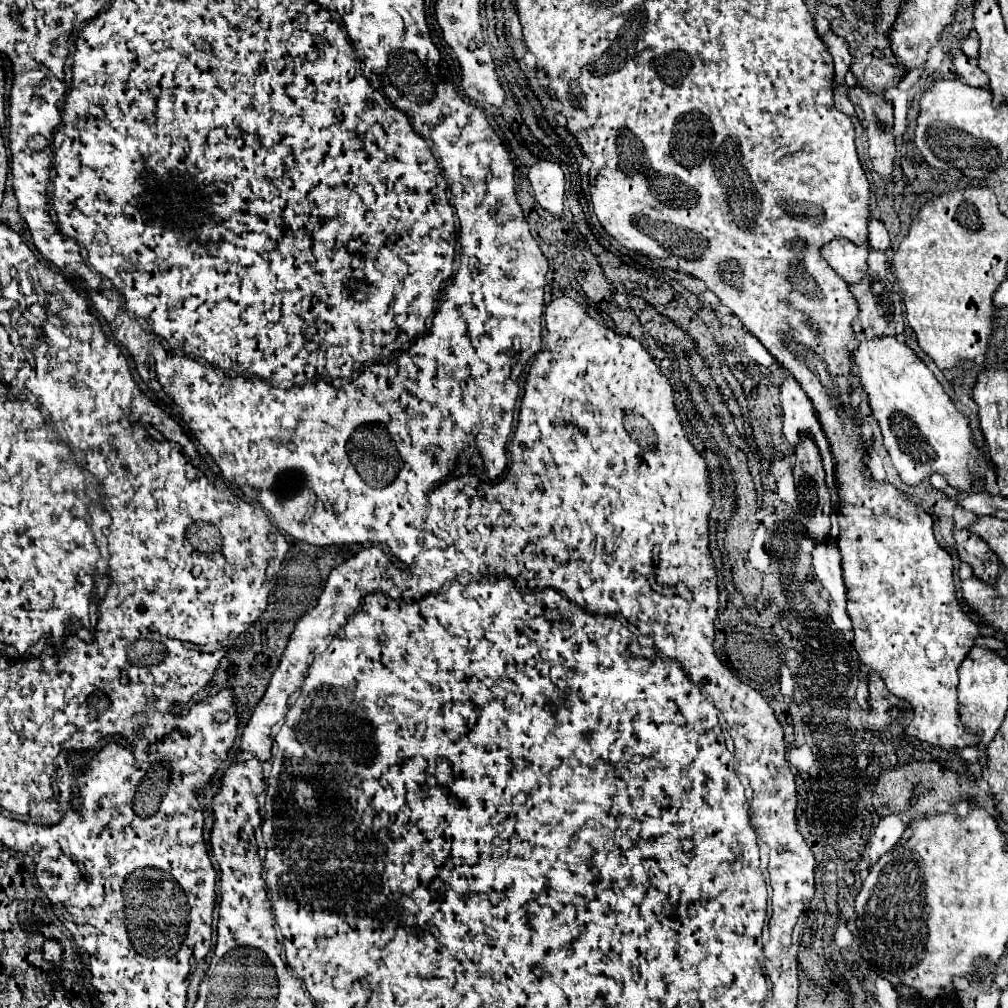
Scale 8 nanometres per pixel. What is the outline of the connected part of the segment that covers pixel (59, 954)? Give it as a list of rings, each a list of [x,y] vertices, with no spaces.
[[[49,939],[43,945],[43,957],[46,961],[57,965],[63,959],[63,950],[59,943]]]

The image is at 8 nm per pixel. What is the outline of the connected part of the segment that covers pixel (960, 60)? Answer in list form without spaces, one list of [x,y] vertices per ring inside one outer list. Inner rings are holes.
[[[959,53],[959,55],[953,57],[953,67],[955,67],[957,77],[959,77],[961,81],[965,81],[967,85],[971,85],[971,87],[981,87],[981,89],[987,87],[989,79],[987,79],[987,75],[979,69],[975,57],[967,57],[967,55]]]

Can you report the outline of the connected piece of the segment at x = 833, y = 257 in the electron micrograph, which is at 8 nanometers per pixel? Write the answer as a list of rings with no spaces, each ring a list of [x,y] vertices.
[[[833,239],[821,249],[823,259],[847,283],[859,283],[867,273],[867,249],[853,245],[849,239]]]

